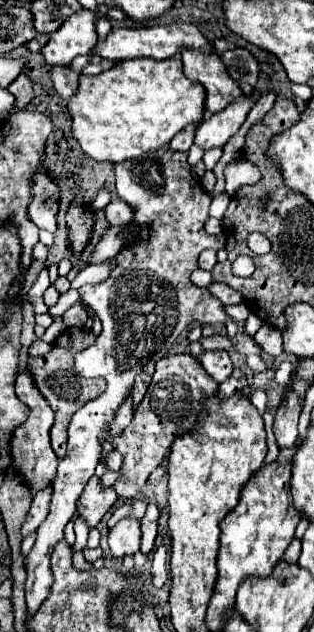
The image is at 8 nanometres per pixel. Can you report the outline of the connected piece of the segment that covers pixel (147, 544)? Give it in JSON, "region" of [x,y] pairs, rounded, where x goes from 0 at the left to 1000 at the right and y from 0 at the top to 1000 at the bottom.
{"region":[[[494,797],[468,801],[462,816],[449,820],[449,873],[468,880],[494,861],[494,848],[500,848],[500,820],[506,820],[506,804]]]}

